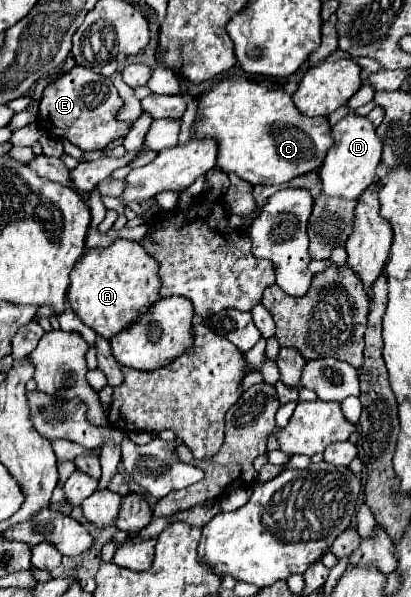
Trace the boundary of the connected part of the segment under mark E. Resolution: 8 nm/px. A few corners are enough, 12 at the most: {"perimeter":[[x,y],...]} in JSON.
{"perimeter":[[77,66],[45,88],[39,124],[83,152],[125,138],[109,78]]}

